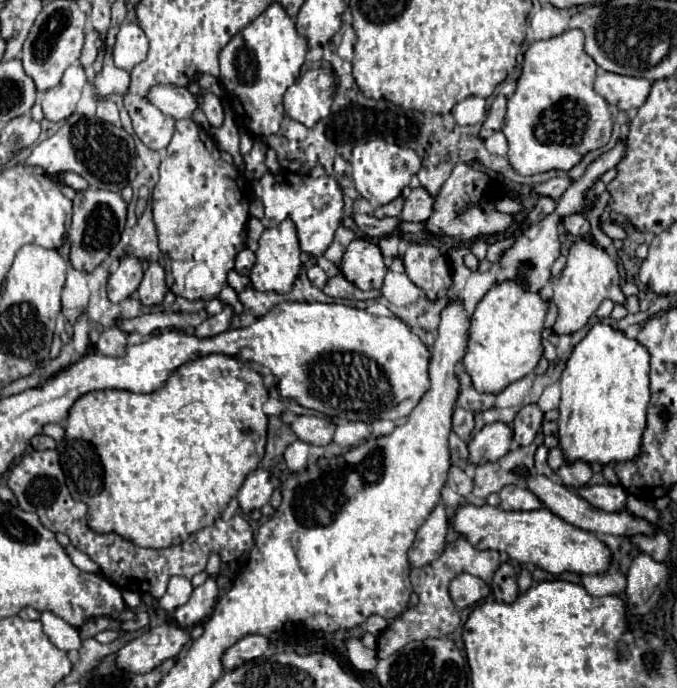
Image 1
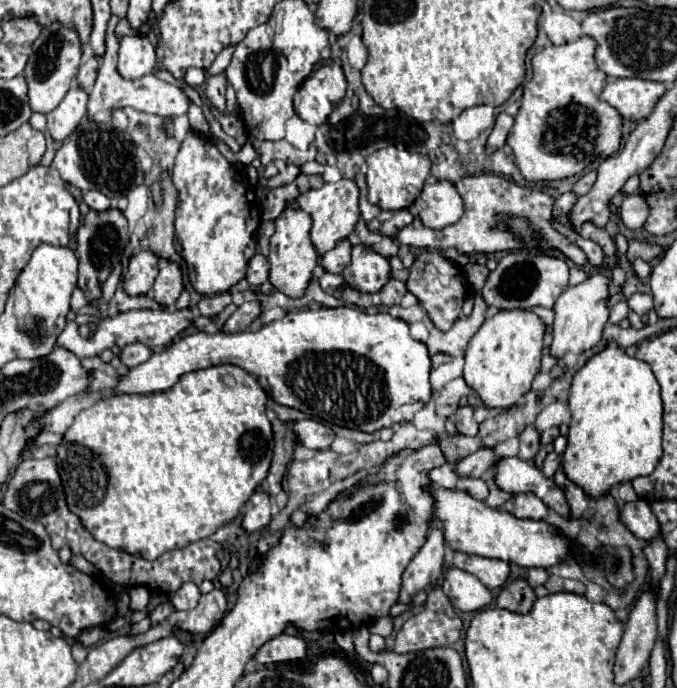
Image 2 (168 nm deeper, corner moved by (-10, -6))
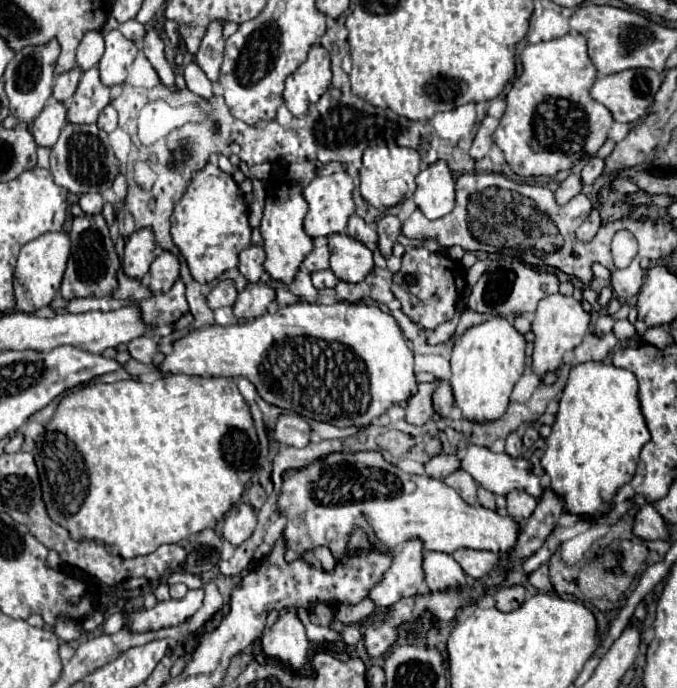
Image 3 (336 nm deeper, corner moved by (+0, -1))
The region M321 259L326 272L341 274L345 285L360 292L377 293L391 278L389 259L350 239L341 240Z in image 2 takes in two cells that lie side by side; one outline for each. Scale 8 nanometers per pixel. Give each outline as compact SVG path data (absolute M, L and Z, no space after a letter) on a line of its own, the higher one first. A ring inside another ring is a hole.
M350 239L341 240L332 250L321 255L321 265L326 272L341 274L344 267L351 262L351 248L354 242Z
M356 242L351 248L351 262L341 275L345 285L360 292L377 293L391 278L390 261L372 248Z

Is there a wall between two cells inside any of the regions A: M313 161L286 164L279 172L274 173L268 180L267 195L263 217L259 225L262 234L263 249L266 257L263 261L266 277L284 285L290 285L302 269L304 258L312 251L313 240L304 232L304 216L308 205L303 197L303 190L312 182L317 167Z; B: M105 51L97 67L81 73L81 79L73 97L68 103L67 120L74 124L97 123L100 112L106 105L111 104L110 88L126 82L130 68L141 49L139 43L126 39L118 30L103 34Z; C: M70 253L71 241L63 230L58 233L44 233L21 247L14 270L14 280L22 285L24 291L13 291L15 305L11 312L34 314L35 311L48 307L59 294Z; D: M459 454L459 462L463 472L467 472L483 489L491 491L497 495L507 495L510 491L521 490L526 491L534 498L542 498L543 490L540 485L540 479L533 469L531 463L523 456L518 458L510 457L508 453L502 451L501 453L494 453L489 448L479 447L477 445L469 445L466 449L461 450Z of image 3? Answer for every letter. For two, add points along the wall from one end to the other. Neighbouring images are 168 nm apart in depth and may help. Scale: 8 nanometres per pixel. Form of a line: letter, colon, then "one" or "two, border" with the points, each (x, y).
A: one
B: two, border (97, 67), (99, 79), (110, 87)
C: one
D: one

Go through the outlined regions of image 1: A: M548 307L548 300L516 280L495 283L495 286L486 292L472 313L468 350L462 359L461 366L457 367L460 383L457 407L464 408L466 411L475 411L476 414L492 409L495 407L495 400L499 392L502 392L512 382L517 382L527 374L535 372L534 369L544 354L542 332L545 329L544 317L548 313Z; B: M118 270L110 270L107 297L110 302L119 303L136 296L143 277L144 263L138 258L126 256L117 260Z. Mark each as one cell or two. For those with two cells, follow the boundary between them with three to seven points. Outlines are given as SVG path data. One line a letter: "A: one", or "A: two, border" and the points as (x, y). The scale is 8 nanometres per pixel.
A: two, border (462, 365), (477, 391), (496, 394)
B: one

